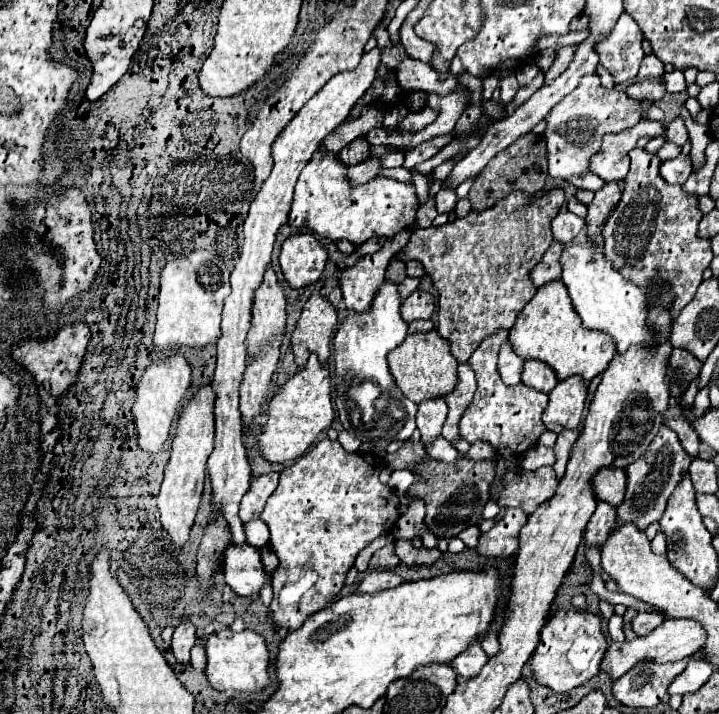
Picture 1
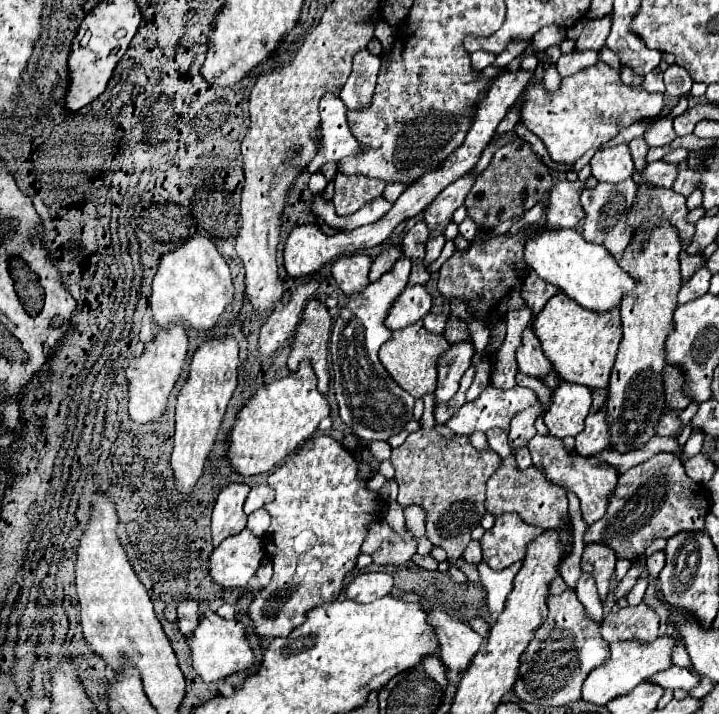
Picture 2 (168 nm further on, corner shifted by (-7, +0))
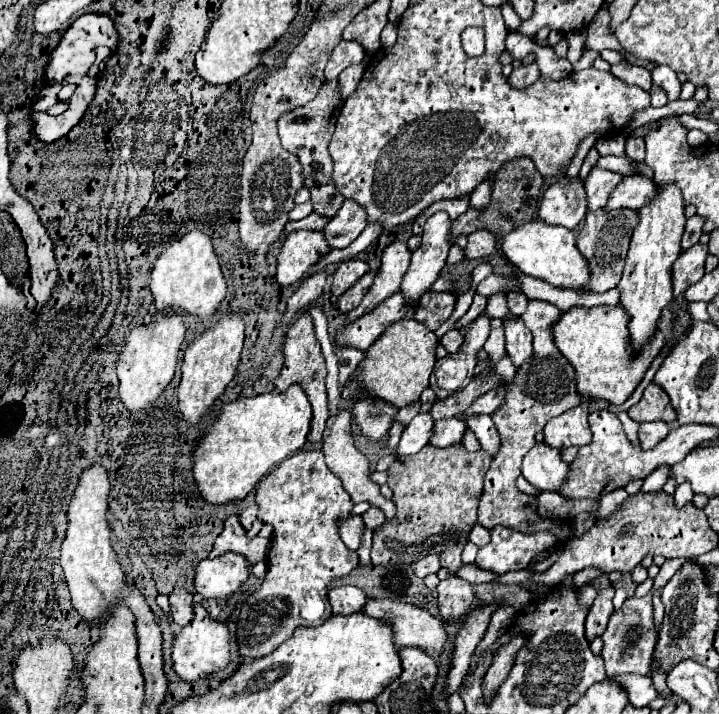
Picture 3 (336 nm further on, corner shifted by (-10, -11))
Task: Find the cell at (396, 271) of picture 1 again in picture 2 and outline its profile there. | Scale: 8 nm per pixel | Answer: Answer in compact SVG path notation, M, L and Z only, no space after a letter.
M419 263L419 265L413 265L413 269L411 269L409 277L409 285L413 286L415 283L421 283L421 285L425 285L427 281L429 281L429 273L427 273L425 265L423 265L423 263Z

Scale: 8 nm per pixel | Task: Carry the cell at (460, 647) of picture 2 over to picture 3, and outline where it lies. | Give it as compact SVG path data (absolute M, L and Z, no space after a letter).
M368 600L368 604L362 608L362 614L388 620L394 628L392 636L396 646L418 646L430 652L434 658L438 658L448 638L440 618L412 604L394 600Z

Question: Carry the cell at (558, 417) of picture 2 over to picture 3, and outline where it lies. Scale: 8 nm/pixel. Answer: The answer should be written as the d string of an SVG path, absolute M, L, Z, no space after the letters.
M588 404L580 406L548 420L544 426L544 442L552 448L568 448L568 446L584 446L592 440L588 428Z

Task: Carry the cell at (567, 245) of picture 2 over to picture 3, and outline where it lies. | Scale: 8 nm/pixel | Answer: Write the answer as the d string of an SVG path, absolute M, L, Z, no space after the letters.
M538 218L538 220L530 220L530 224L522 224L520 228L508 232L508 236L502 236L500 250L510 260L510 264L520 268L528 276L540 278L558 288L588 292L590 270L584 256L576 250L574 240L576 238L568 228L544 224L544 220Z

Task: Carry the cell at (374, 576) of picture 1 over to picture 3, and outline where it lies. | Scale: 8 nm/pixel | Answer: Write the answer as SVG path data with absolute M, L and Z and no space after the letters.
M338 586L328 590L328 602L332 606L332 614L354 614L366 604L366 596L356 586Z

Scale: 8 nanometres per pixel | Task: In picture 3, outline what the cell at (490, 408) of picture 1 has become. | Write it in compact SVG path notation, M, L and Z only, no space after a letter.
M448 418L448 420L436 420L434 422L434 432L428 444L436 446L436 448L446 448L452 444L462 442L466 430L466 422L464 420L456 420L456 418Z

